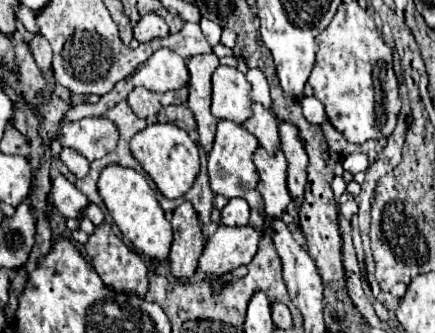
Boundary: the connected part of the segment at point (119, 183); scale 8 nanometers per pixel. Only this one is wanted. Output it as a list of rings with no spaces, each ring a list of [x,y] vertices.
[[[108,164],[98,178],[98,192],[114,220],[120,228],[122,236],[134,244],[134,248],[150,258],[166,258],[172,244],[172,226],[164,218],[164,210],[160,208],[154,190],[148,180],[132,168],[124,168],[120,164]]]

